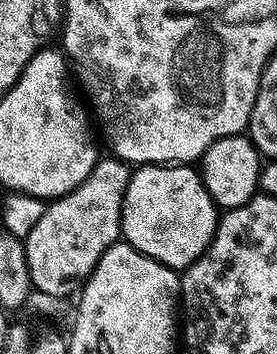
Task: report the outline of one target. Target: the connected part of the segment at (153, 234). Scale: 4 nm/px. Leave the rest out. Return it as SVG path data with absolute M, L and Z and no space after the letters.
M191 165L145 166L133 173L126 192L122 238L148 258L183 272L208 251L221 217L204 179Z

